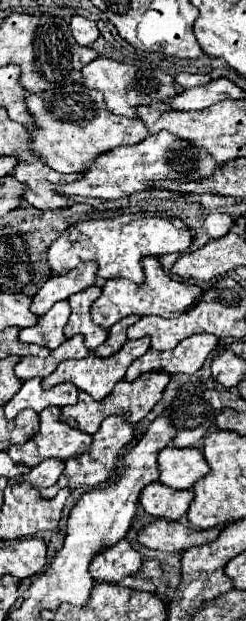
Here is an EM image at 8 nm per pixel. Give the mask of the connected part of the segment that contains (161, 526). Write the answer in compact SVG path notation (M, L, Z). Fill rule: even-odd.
M156 520L138 534L138 542L152 550L178 552L188 550L192 546L210 544L218 534L220 532L216 530L194 530L182 522Z

